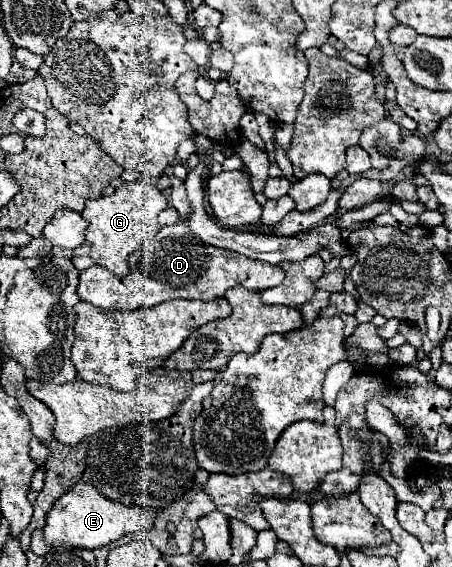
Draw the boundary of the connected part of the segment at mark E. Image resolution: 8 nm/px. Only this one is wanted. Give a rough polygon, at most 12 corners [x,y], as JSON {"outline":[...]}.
{"outline":[[80,481],[46,515],[52,547],[96,549],[152,529],[156,509]]}

